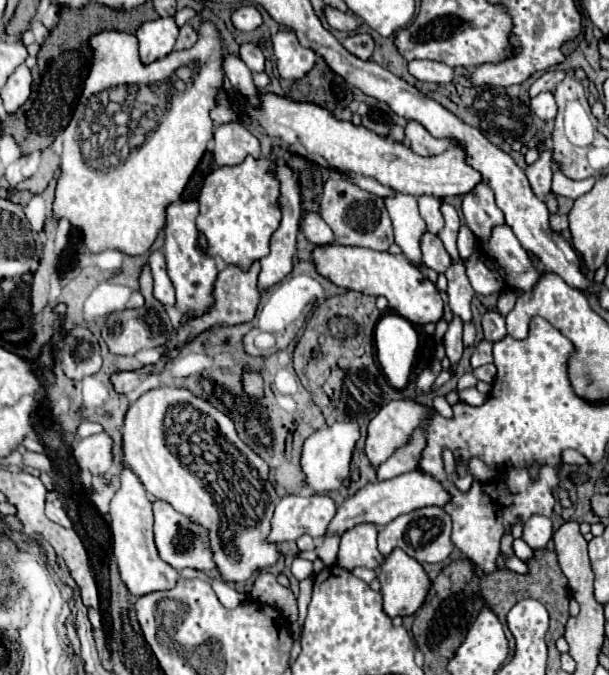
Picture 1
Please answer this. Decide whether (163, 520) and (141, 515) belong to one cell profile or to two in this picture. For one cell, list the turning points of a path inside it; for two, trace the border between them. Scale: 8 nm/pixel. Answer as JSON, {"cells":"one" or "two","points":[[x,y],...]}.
{"cells":"two","points":[[152,499],[154,543],[156,544],[158,555],[164,563],[168,563],[168,565],[171,565],[180,573]]}

